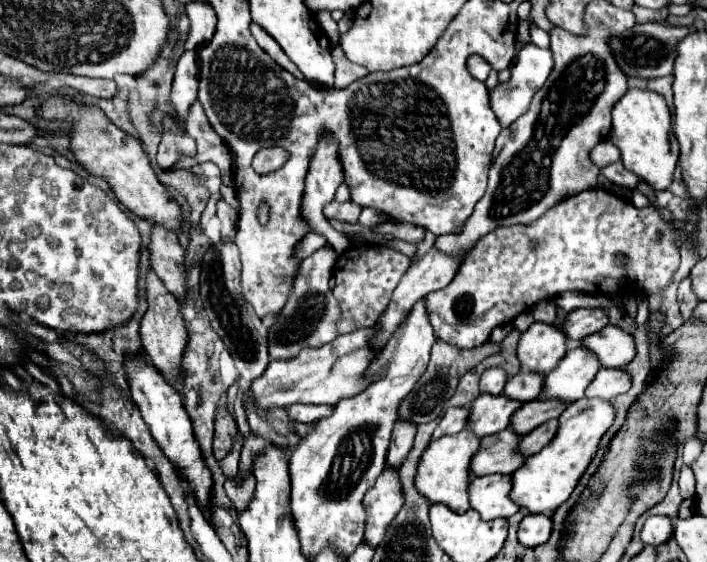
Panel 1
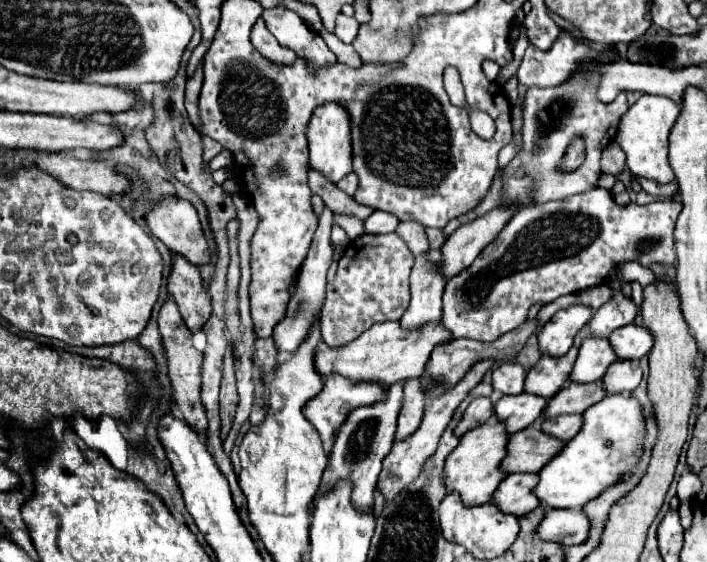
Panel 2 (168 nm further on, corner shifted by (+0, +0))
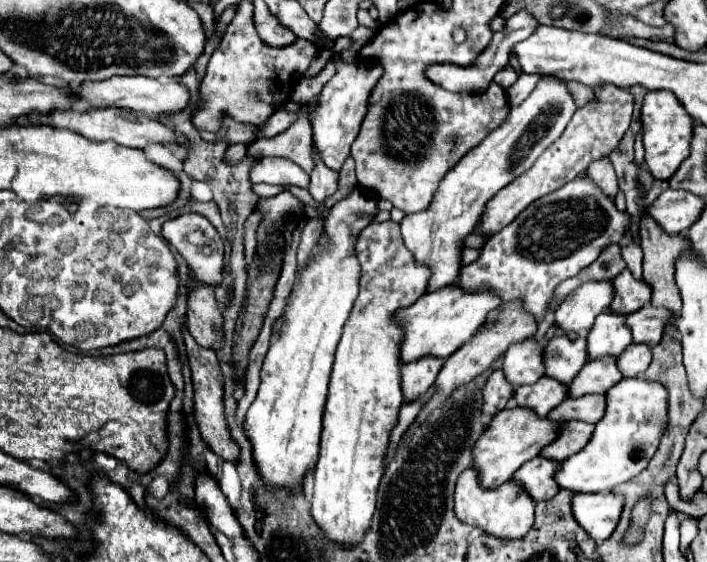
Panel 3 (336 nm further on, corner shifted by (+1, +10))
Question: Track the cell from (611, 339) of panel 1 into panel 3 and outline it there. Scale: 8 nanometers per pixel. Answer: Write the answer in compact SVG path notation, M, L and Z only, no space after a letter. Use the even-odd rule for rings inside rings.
M647 305L639 311L625 317L625 325L631 329L633 343L647 343L657 345L663 335L663 325L671 315L665 309Z

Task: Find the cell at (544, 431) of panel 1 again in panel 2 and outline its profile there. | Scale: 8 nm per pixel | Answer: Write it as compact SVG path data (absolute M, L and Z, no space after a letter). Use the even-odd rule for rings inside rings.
M560 415L556 419L546 417L540 427L548 435L566 441L566 439L572 439L572 435L576 435L580 431L580 423L582 423L582 417L580 415Z

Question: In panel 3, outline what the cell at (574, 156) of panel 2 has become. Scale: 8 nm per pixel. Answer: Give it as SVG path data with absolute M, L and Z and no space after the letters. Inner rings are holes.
M615 87L597 89L595 101L575 111L563 135L553 145L547 147L547 151L535 161L535 165L525 173L521 173L517 179L513 179L509 185L505 185L501 191L497 191L495 197L489 199L483 217L473 233L479 233L483 237L493 237L503 227L507 227L527 205L531 205L531 201L563 187L565 183L579 177L591 161L609 155L615 149L615 145L621 141L623 133L627 131L631 121L631 111L633 111L633 97L627 89L615 89Z

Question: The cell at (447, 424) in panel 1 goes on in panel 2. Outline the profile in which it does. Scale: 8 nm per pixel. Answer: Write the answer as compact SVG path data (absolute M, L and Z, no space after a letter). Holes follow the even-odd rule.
M478 397L470 403L470 407L466 409L462 421L456 427L456 435L464 435L466 431L472 431L484 423L488 423L494 417L494 403L490 405L488 397Z

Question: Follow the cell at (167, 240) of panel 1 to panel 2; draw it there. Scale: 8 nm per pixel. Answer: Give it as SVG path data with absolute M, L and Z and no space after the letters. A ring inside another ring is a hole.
M174 255L174 265L168 277L168 293L174 297L186 327L192 333L200 331L212 313L210 295L202 283L200 271L180 255Z

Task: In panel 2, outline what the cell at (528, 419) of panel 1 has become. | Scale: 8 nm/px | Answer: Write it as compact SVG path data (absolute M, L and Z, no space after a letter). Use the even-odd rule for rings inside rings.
M602 379L596 383L568 383L564 389L554 395L544 411L544 417L558 417L566 413L584 413L590 405L598 403L600 399L606 397Z

